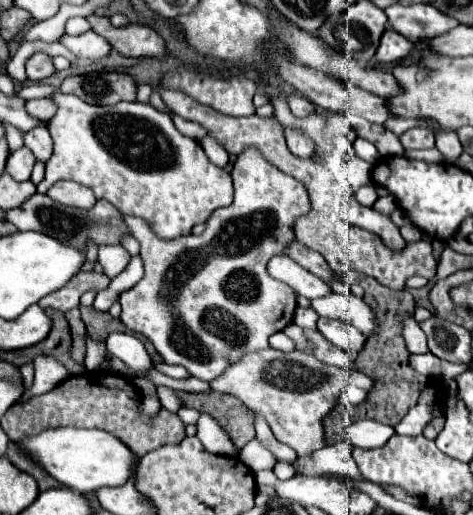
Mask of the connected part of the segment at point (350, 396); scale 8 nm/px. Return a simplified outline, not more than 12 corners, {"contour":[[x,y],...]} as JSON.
{"contour":[[352,382],[344,388],[340,402],[356,406],[366,398],[366,390]]}

